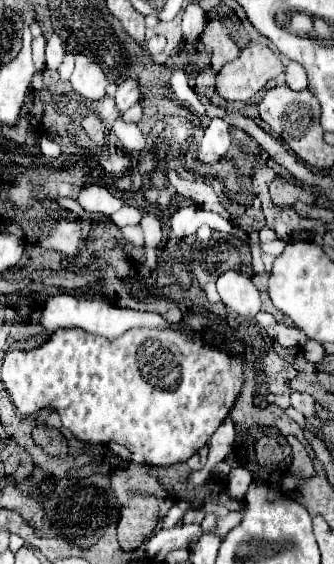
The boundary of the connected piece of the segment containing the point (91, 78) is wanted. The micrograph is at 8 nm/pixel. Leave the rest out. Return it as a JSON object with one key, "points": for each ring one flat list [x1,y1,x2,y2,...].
{"points":[[82,52,74,54,74,60,76,60,76,66,70,78,72,88,78,90,79,94,90,101,102,98,106,94,108,84,108,78,102,66]]}

